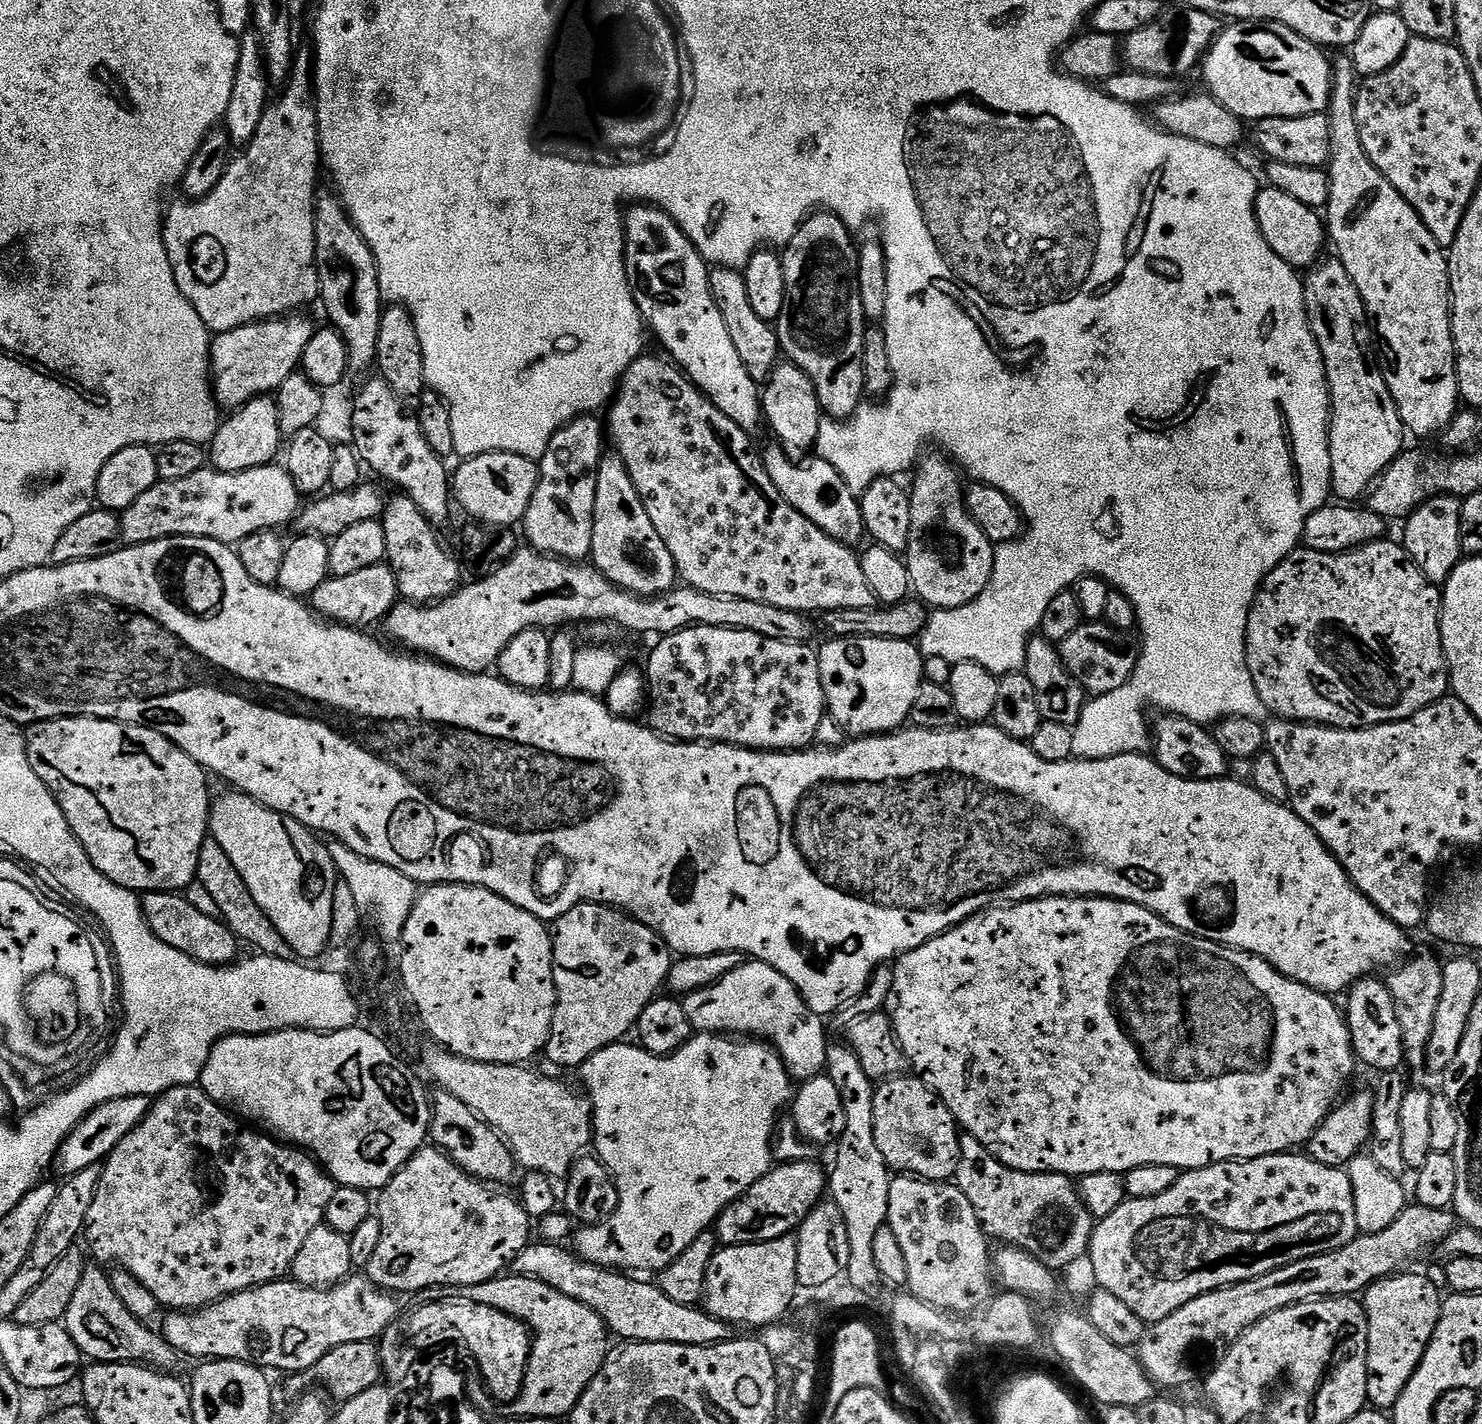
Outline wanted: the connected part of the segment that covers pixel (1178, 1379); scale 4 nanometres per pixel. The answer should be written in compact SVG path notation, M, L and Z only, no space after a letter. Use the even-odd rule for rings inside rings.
M1413 1203L1405 1206L1402 1214L1398 1214L1386 1230L1378 1230L1378 1234L1358 1234L1338 1250L1319 1252L1310 1258L1290 1262L1278 1270L1270 1270L1270 1274L1202 1294L1194 1298L1194 1302L1186 1302L1182 1310L1174 1310L1170 1318L1162 1318L1162 1322L1145 1327L1144 1337L1138 1345L1140 1365L1153 1384L1161 1389L1180 1388L1192 1376L1188 1369L1188 1351L1195 1344L1205 1344L1216 1354L1223 1354L1234 1342L1238 1342L1238 1338L1242 1338L1242 1334L1246 1334L1246 1330L1250 1330L1250 1326L1278 1310L1330 1296L1359 1297L1368 1291L1371 1284L1399 1273L1408 1266L1403 1264L1410 1263L1427 1248L1428 1251L1435 1249L1457 1227L1458 1221L1449 1209L1427 1208Z

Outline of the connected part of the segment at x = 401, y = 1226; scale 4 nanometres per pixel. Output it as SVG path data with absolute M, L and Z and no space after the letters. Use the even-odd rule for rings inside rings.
M425 1146L419 1152L415 1152L402 1167L392 1176L391 1182L385 1184L378 1196L378 1215L382 1222L382 1242L378 1242L378 1250L374 1254L374 1258L370 1258L366 1269L368 1279L374 1281L380 1288L386 1292L393 1294L401 1294L400 1292L420 1292L423 1288L436 1288L439 1284L456 1284L457 1289L466 1286L474 1286L475 1284L484 1284L488 1280L494 1280L501 1275L512 1263L514 1258L518 1258L518 1254L522 1254L522 1250L530 1242L528 1236L532 1232L530 1217L524 1205L520 1203L515 1195L507 1196L507 1191L497 1190L495 1187L489 1186L485 1181L476 1179L462 1171L450 1157L441 1152L435 1146Z

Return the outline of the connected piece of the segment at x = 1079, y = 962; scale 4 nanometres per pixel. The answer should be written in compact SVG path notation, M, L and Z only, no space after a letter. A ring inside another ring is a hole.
M1044 896L1040 900L1027 900L1021 904L1011 906L993 906L985 911L974 914L963 920L961 924L943 932L940 936L928 940L918 950L910 950L906 955L899 957L893 967L893 990L890 999L890 1015L892 1029L900 1043L900 1049L908 1059L911 1071L930 1090L934 1090L942 1098L942 1102L950 1110L957 1125L967 1135L978 1138L998 1162L1010 1166L1019 1172L1060 1172L1063 1176L1079 1178L1098 1174L1099 1172L1119 1172L1127 1174L1138 1166L1170 1166L1177 1170L1191 1170L1205 1168L1211 1164L1221 1164L1227 1160L1253 1160L1259 1156L1273 1156L1279 1152L1292 1152L1295 1144L1307 1145L1313 1134L1318 1130L1320 1123L1336 1107L1341 1099L1340 1091L1344 1083L1352 1076L1352 1071L1358 1068L1356 1053L1352 1050L1352 1039L1348 1022L1343 1011L1336 1009L1331 995L1308 988L1305 984L1294 982L1290 977L1283 976L1275 968L1271 968L1265 960L1251 956L1248 952L1240 952L1236 948L1226 948L1223 944L1215 944L1203 940L1189 932L1178 930L1170 926L1161 916L1155 916L1137 904L1125 900L1108 900L1104 896Z

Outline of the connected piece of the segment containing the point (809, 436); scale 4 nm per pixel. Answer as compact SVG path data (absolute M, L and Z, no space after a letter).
M776 364L762 388L762 416L766 421L766 428L776 435L775 443L791 460L799 462L815 449L822 419L820 403L814 390L814 382L806 378L797 364Z

